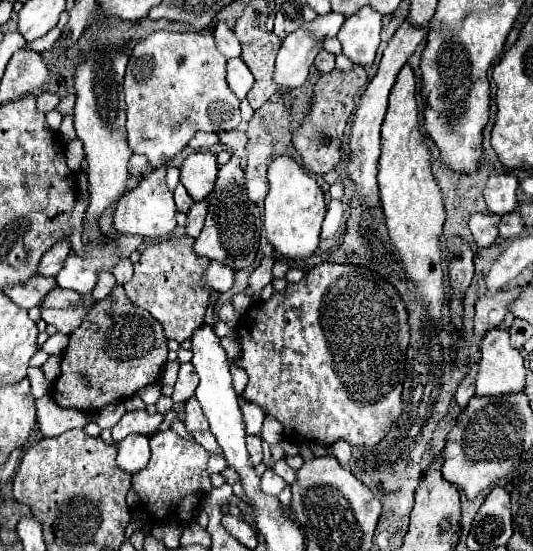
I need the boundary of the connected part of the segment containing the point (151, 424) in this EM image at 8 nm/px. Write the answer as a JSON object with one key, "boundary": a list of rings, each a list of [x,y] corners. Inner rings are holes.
{"boundary":[[[136,410],[128,412],[122,416],[122,420],[112,428],[112,438],[114,442],[124,440],[130,434],[140,434],[140,436],[152,436],[158,432],[158,426],[162,424],[164,416],[154,414],[150,416],[146,410]]]}

